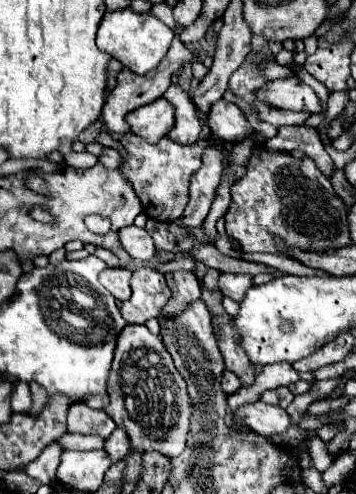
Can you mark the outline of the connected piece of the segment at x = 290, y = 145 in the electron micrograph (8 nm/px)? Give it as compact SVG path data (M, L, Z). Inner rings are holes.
M304 125L298 127L282 127L278 129L278 135L274 135L272 139L268 139L264 143L264 149L274 153L274 151L282 151L282 153L292 153L296 149L304 151L306 157L314 159L314 163L318 165L318 169L330 179L332 173L336 171L332 157L326 153L326 147L318 135L316 129L308 129Z

